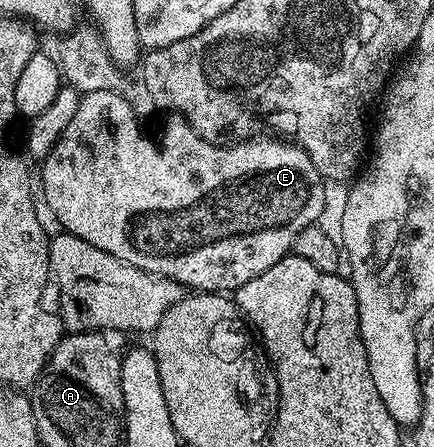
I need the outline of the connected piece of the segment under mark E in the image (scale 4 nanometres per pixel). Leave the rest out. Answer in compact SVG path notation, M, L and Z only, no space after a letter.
M98 90L83 94L78 103L78 111L74 111L74 119L70 119L70 125L66 127L66 131L62 131L58 143L42 162L44 170L41 171L40 177L38 173L38 181L39 184L40 181L44 184L44 201L48 204L49 211L60 220L61 230L73 233L75 237L82 238L86 243L114 255L114 259L122 259L142 271L153 273L155 277L169 277L171 281L176 281L192 291L231 294L246 283L250 283L250 279L262 275L262 271L270 271L274 263L289 256L292 241L298 235L298 231L319 222L320 211L324 206L325 182L314 167L314 163L310 163L304 149L295 143L287 145L284 141L249 139L229 145L215 145L199 137L183 117L172 115L169 118L160 133L160 142L151 141L144 134L145 126L131 110L123 92Z

